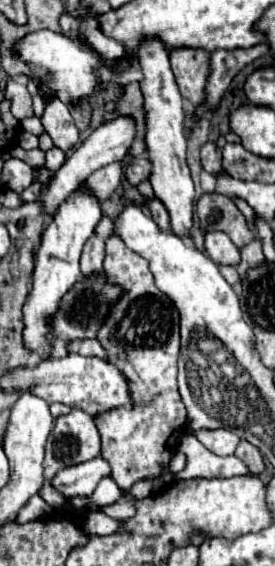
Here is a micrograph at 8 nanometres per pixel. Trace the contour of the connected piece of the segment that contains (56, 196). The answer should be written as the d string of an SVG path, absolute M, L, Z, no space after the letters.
M120 115L120 117L112 119L112 121L102 123L98 129L94 129L92 135L90 135L90 137L66 159L66 163L56 171L52 183L42 191L40 201L42 201L44 211L46 211L48 215L52 215L52 213L56 211L56 207L58 207L72 191L76 191L78 185L80 185L84 179L90 177L90 173L94 173L96 169L100 169L100 167L104 167L104 165L108 165L108 163L112 163L112 161L122 159L122 157L128 153L128 149L132 147L134 139L136 139L136 121L134 121L134 117L130 117L130 115Z

